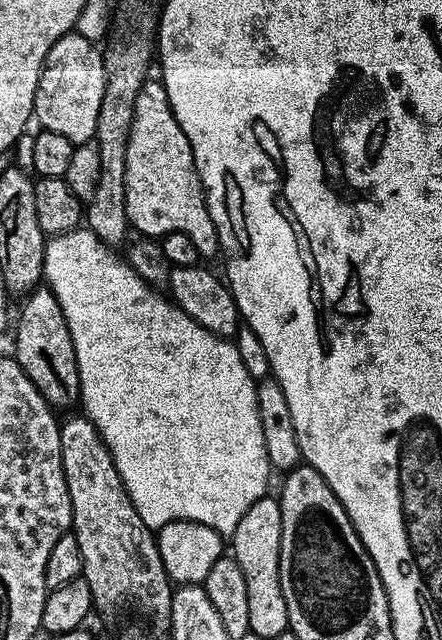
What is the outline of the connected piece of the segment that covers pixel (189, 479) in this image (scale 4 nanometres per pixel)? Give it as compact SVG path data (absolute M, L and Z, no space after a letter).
M88 228L54 234L45 243L43 278L48 289L53 291L55 300L67 320L71 340L75 344L77 371L81 381L80 405L85 406L84 417L92 422L99 436L107 444L115 460L115 468L127 488L127 496L131 504L135 504L135 512L139 512L139 520L143 520L143 524L147 524L150 530L157 532L169 521L197 521L199 524L209 525L222 536L232 536L235 524L243 520L243 512L247 512L247 508L251 508L255 500L266 497L268 490L265 489L269 486L269 474L271 475L271 467L267 460L267 444L263 444L263 427L259 424L257 382L249 375L250 367L239 358L239 352L230 339L219 337L195 321L187 312L183 312L180 306L166 297L160 289L144 282L128 261L122 255L120 258L117 253L114 247L109 246L94 230Z

